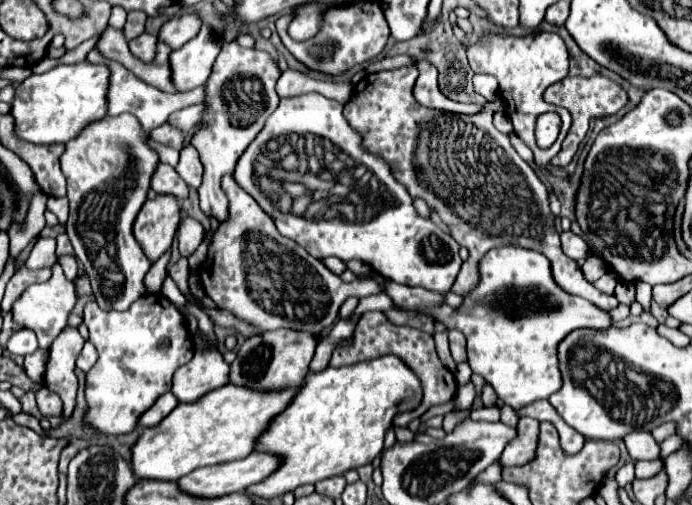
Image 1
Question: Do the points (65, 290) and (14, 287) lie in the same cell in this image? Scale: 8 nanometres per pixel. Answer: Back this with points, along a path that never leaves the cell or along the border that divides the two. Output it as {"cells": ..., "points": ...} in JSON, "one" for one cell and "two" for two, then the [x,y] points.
{"cells":"two","points":[[12,313],[13,304],[28,287],[31,287],[31,284],[42,284],[51,278],[52,267]]}

